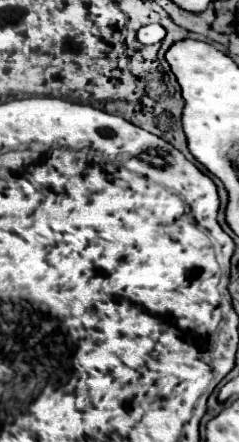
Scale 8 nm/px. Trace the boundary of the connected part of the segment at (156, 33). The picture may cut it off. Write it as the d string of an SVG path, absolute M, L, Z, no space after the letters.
M153 23L142 26L136 36L138 36L138 40L140 40L143 45L152 45L164 39L166 30L160 24Z

